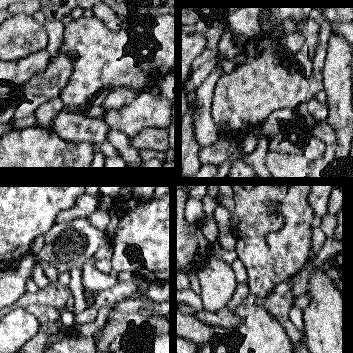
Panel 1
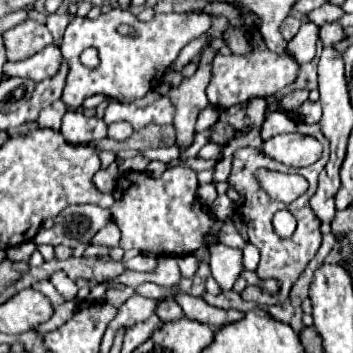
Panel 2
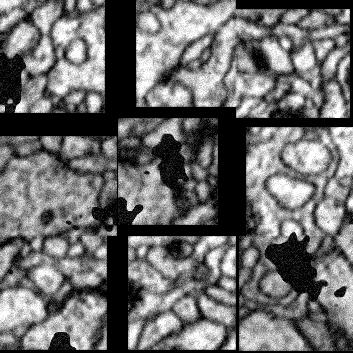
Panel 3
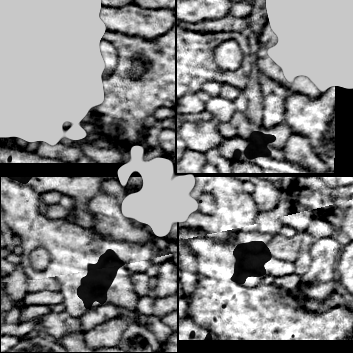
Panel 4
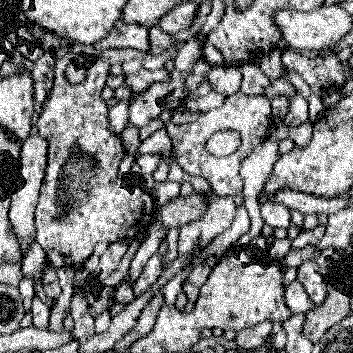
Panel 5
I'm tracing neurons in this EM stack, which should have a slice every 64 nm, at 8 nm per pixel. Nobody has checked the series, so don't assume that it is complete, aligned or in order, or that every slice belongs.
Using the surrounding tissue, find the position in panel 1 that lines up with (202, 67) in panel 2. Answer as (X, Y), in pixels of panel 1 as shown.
(206, 85)

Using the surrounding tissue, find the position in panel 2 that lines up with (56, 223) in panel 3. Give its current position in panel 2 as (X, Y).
(57, 205)

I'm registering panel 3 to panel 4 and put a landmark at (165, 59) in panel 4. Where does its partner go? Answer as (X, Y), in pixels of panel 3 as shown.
(289, 215)

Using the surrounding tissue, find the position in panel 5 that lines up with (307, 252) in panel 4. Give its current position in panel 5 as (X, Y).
(288, 79)

